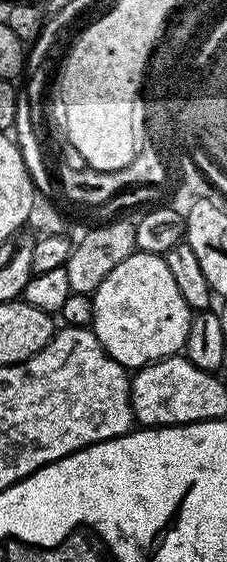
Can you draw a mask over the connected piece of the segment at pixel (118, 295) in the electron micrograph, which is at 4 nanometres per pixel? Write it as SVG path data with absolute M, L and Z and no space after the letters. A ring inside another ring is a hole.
M135 252L117 264L92 295L92 329L107 352L127 368L146 366L162 358L175 357L185 347L192 311L184 304L165 257Z

